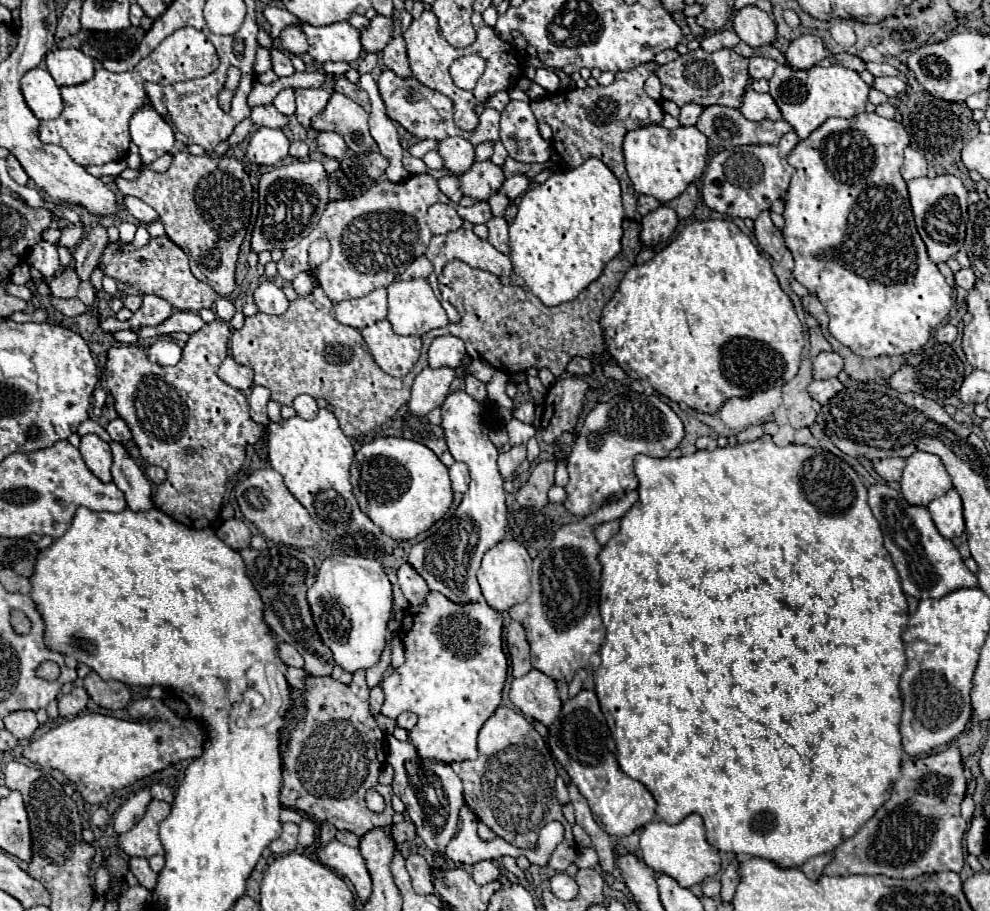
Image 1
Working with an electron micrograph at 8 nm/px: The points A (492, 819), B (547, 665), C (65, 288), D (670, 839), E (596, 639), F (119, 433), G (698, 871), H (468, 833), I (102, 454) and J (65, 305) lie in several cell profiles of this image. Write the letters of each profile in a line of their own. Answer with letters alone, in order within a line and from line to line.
A
B E
C
D G
F
H
I
J

